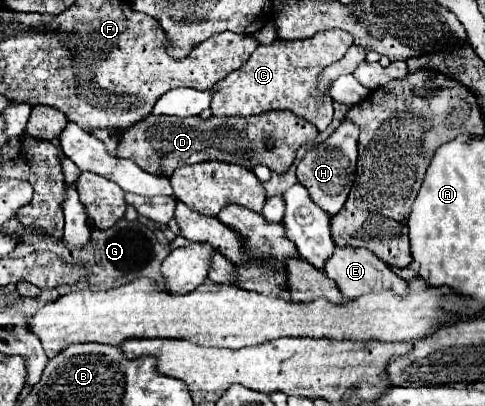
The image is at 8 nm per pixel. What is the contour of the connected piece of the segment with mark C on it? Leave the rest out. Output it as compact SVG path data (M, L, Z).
M326 30L318 32L308 40L274 40L272 44L264 46L260 44L254 54L238 68L234 70L226 80L220 82L220 92L212 98L212 114L214 116L252 116L262 114L268 110L290 110L298 118L308 120L316 130L326 130L332 122L332 100L326 94L324 102L318 102L316 92L316 76L322 68L328 64L340 60L346 50L352 46L352 36L342 30Z

